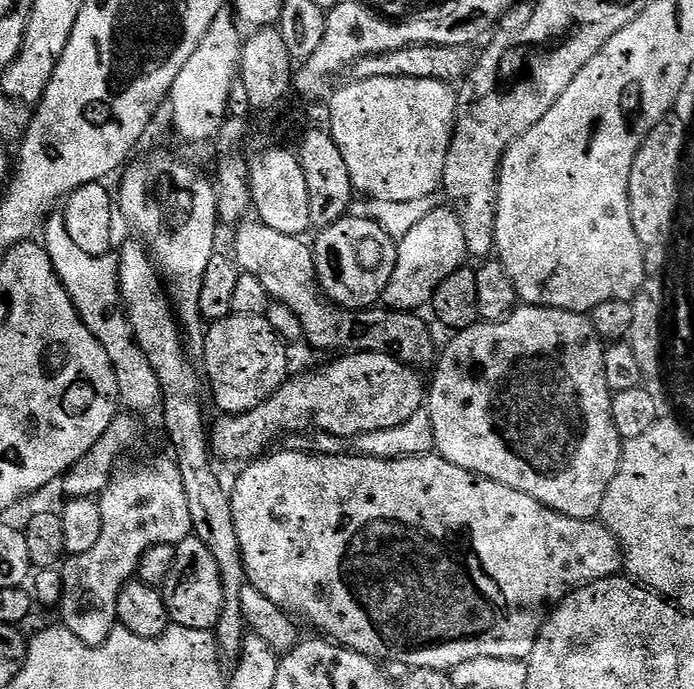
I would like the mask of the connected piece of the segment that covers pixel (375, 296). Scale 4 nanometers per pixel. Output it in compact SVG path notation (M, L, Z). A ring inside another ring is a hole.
M345 218L327 225L328 229L317 238L314 243L316 254L317 275L321 279L321 285L325 288L327 295L335 303L353 310L368 310L380 300L380 295L387 288L393 287L398 276L398 254L400 249L397 241L392 241L392 236L380 224L372 220L352 220Z

